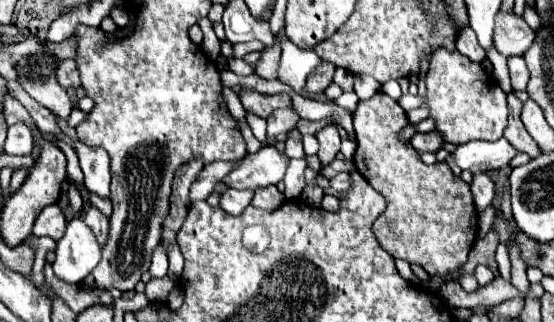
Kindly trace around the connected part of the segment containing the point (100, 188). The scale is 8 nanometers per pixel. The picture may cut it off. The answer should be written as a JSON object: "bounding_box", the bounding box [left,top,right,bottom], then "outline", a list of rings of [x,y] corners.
{"bounding_box":[57,118,111,200],"outline":[[[57,118],[59,126],[65,134],[69,134],[75,142],[75,152],[79,156],[81,162],[81,170],[85,174],[85,188],[105,200],[109,200],[111,192],[109,192],[109,182],[111,182],[111,174],[109,174],[109,158],[105,154],[105,150],[99,148],[89,148],[83,142],[79,142],[75,138],[75,130],[67,128],[67,122]]]}

